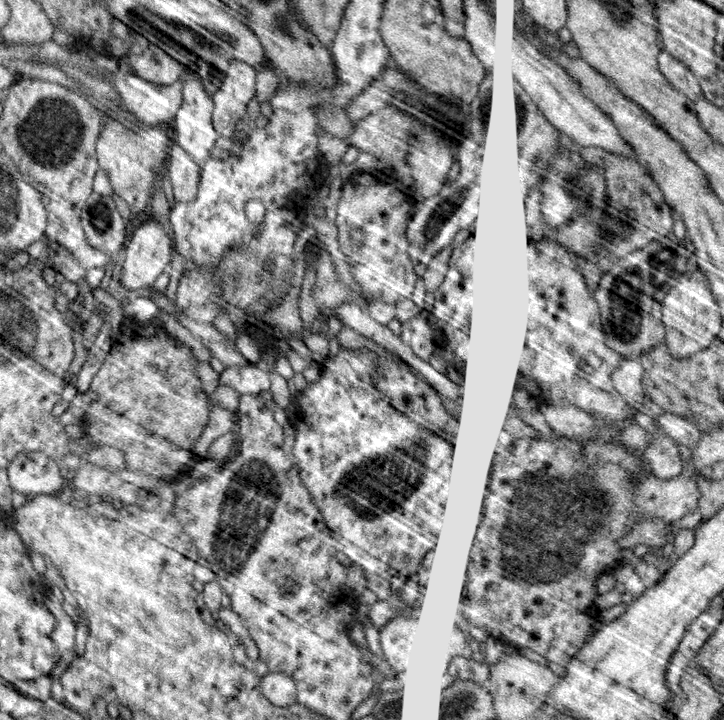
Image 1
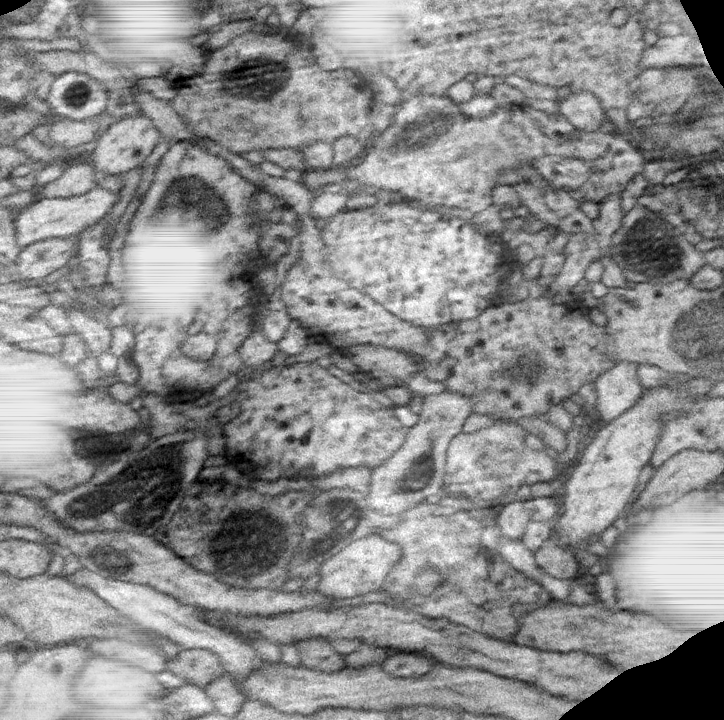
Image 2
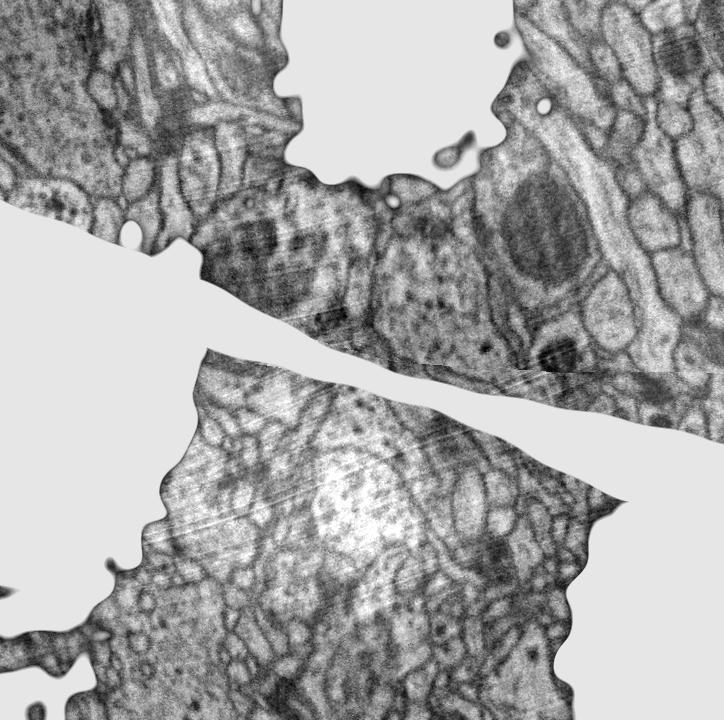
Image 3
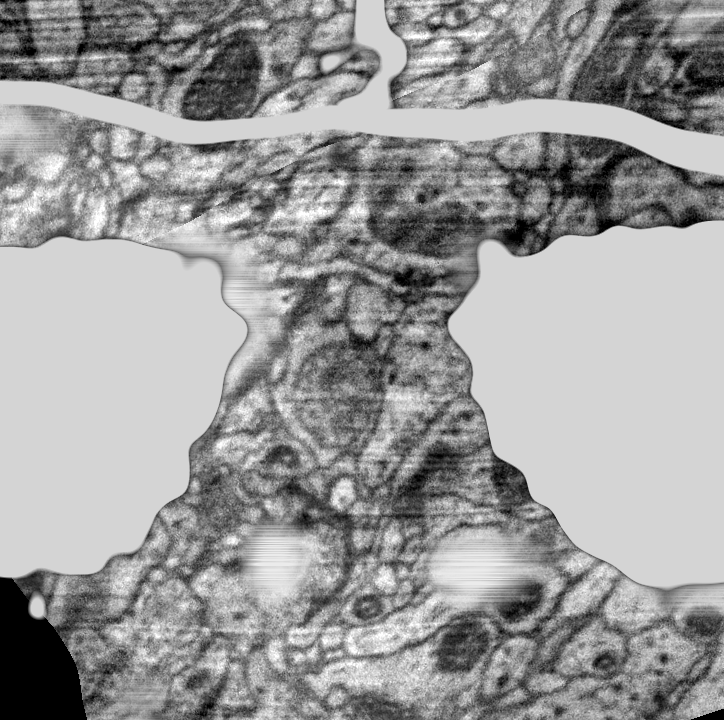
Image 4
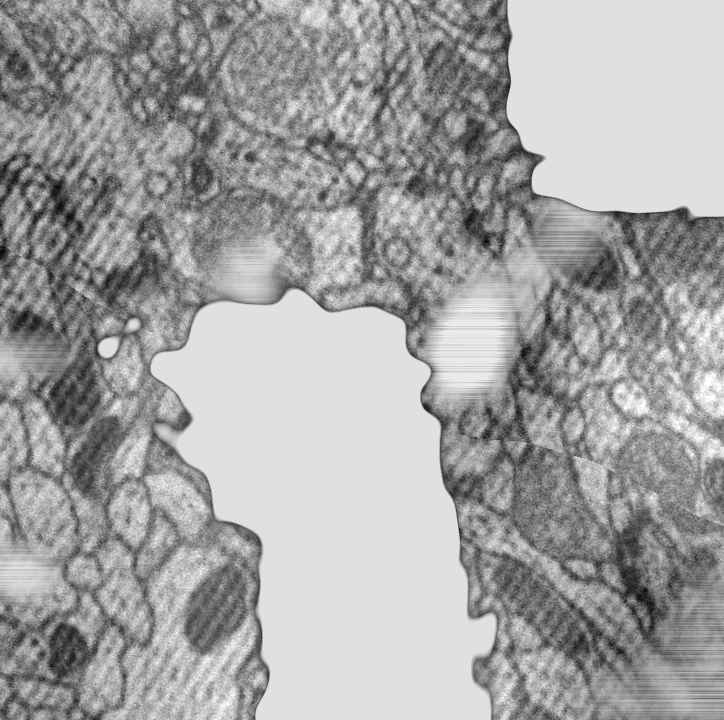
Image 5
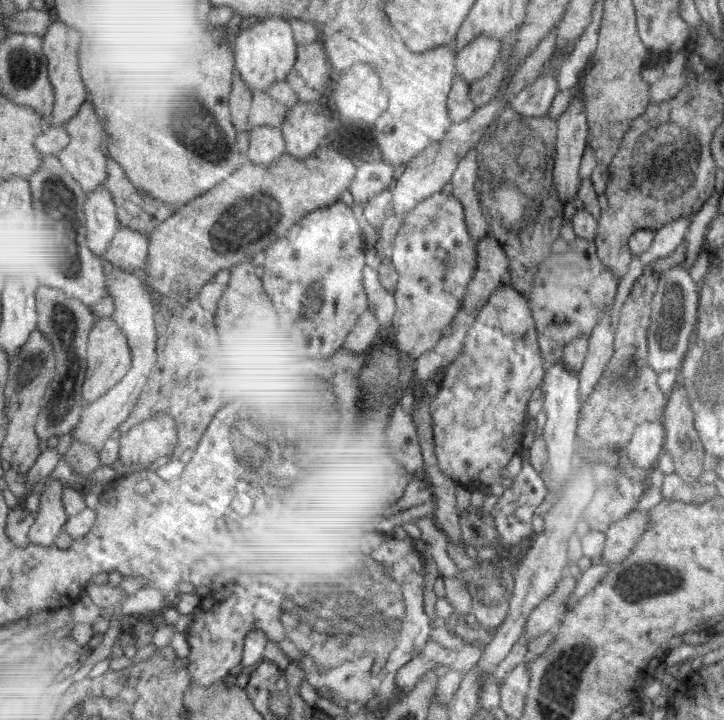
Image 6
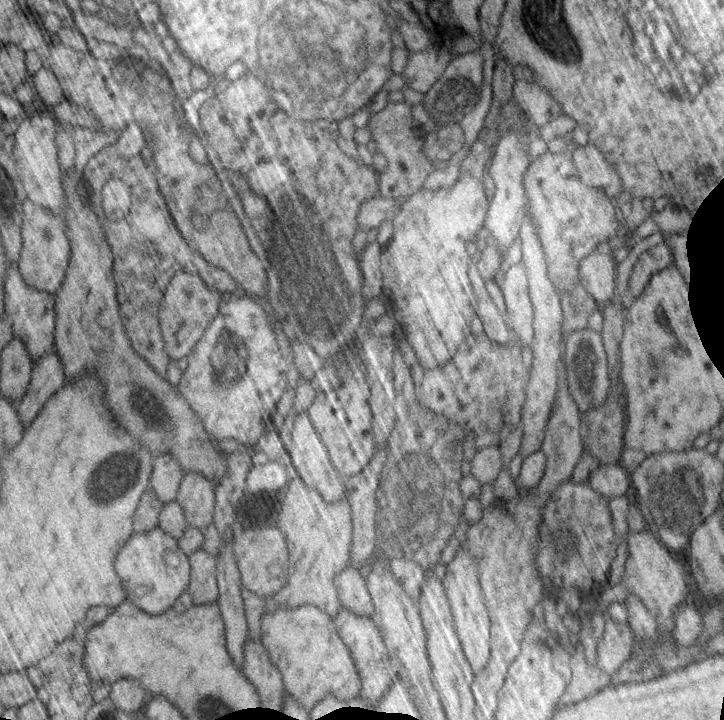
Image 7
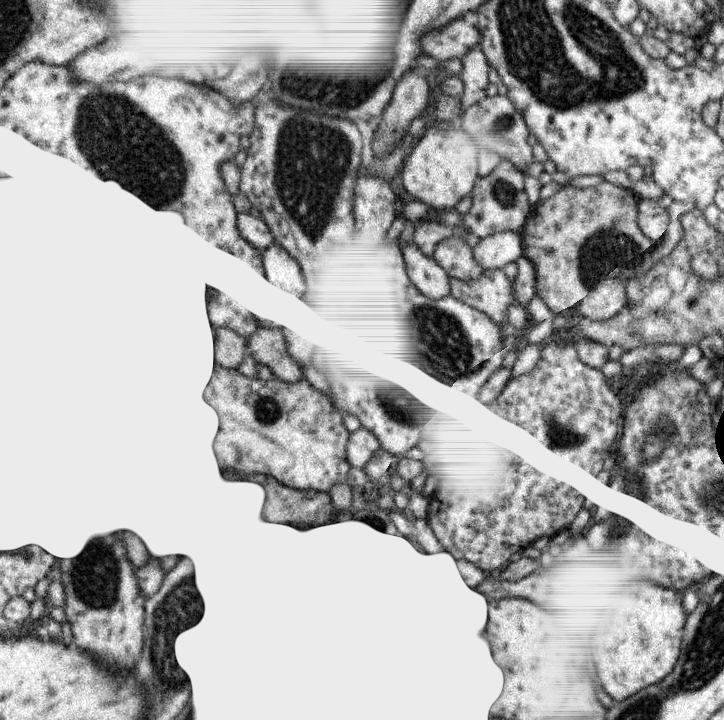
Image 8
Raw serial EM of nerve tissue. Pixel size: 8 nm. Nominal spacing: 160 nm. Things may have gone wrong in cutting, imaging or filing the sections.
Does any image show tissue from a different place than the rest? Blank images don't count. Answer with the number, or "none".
8

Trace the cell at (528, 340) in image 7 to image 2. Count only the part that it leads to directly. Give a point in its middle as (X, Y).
(67, 133)

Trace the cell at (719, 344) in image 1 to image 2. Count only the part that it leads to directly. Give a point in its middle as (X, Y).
(448, 539)

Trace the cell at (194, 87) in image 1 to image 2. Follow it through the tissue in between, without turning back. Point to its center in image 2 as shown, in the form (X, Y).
(47, 219)

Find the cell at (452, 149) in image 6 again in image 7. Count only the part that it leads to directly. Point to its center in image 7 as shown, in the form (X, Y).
(309, 456)

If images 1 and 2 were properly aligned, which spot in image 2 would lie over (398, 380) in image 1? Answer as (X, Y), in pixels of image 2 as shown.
(335, 325)

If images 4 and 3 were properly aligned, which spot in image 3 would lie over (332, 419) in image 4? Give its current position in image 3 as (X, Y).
(471, 464)

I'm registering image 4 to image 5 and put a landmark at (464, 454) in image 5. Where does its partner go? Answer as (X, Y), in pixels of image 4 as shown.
(484, 194)

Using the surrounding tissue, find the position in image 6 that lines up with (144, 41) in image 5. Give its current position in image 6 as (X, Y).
(200, 646)

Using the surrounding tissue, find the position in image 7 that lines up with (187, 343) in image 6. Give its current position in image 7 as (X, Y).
(118, 285)

